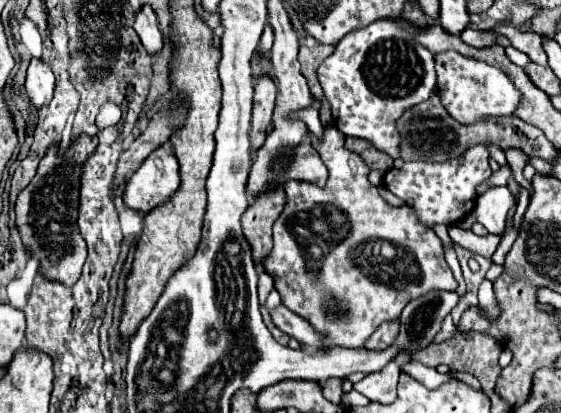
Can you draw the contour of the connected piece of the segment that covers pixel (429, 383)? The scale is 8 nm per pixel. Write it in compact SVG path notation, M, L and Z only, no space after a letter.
M406 362L404 366L400 366L402 368L402 374L408 374L408 376L412 376L414 380L418 380L418 382L422 382L426 388L438 388L440 384L444 384L444 382L452 382L454 378L450 376L450 374L438 374L434 368L428 368L428 366L424 366L424 364L418 364L418 362Z

